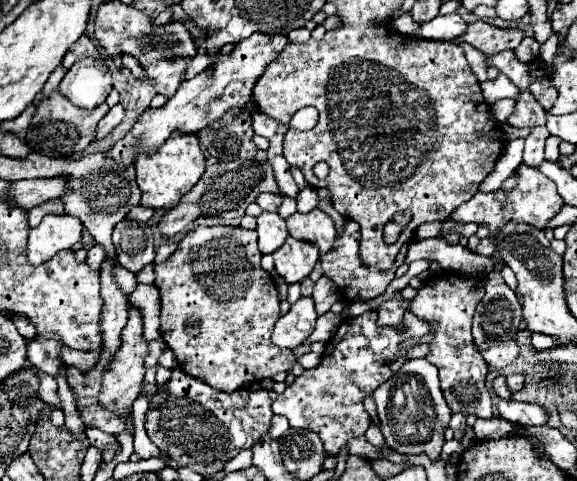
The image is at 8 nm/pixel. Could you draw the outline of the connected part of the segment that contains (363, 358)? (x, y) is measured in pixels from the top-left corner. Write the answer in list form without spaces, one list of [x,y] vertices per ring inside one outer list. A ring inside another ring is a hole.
[[[376,310],[345,318],[327,342],[321,364],[313,370],[305,370],[273,402],[273,412],[285,416],[293,428],[307,428],[319,434],[327,454],[335,456],[351,438],[367,432],[371,418],[363,408],[363,400],[405,364],[405,350],[399,352],[399,344],[405,338],[419,338],[429,332],[429,324],[411,312],[405,316],[405,332],[397,328],[377,328],[377,319]],[[387,358],[393,358],[393,362],[387,362]]]

